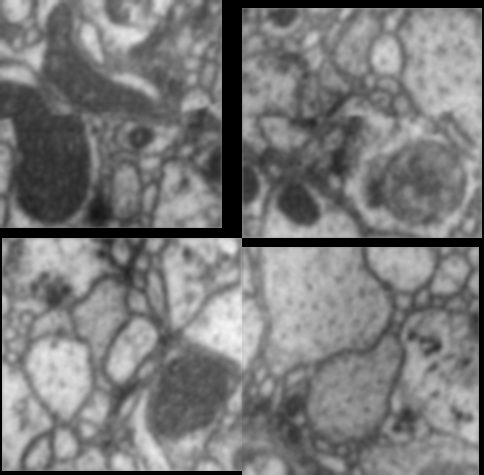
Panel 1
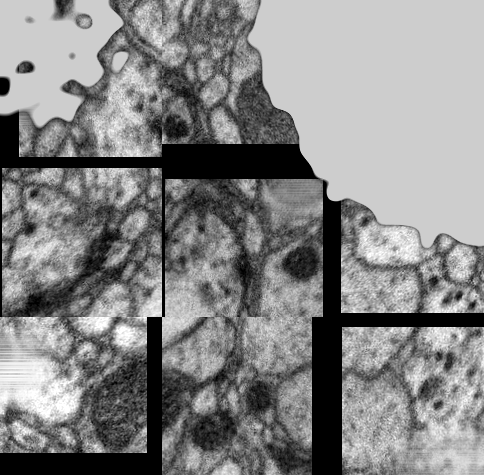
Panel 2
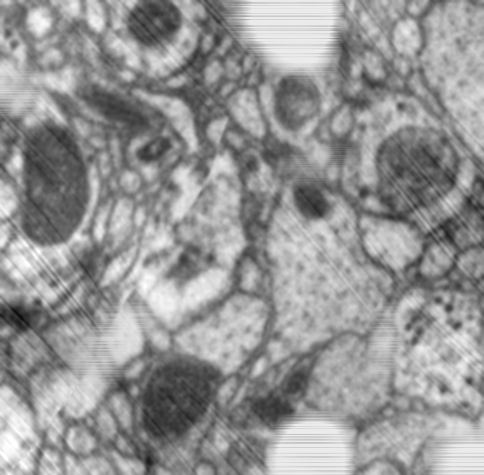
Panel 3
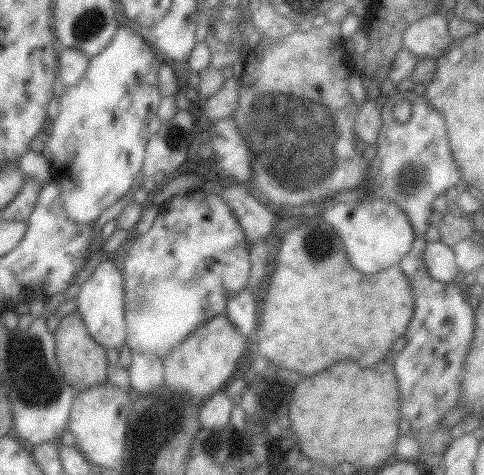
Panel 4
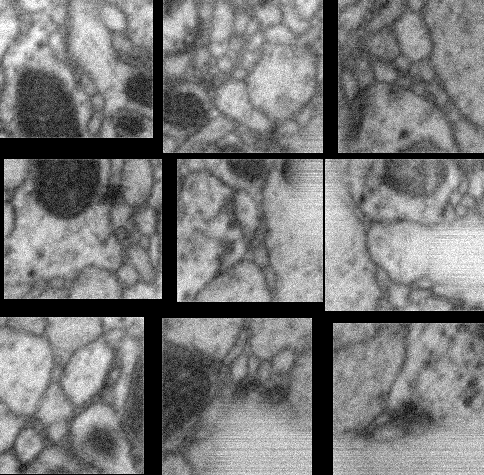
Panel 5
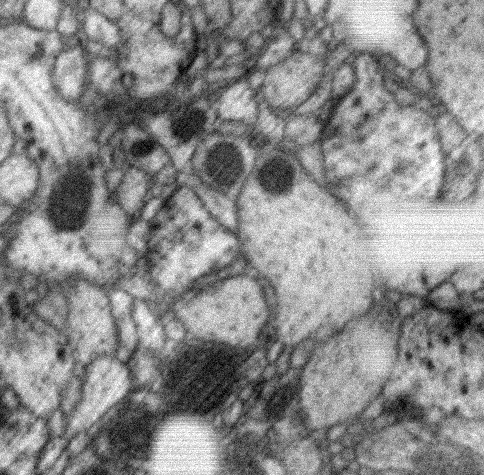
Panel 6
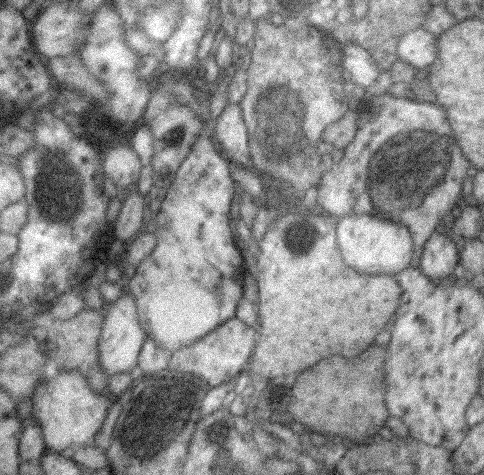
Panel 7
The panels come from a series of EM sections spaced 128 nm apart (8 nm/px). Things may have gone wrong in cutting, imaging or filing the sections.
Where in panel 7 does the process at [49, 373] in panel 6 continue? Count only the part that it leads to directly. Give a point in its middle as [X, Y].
[72, 415]

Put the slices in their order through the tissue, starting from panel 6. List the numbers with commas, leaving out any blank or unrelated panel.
6, 5, 1, 3, 7, 2, 4

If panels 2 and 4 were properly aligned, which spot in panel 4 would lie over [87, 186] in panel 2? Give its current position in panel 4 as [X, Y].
[86, 173]

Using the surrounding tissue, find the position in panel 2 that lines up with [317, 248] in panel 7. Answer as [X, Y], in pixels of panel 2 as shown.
[311, 264]

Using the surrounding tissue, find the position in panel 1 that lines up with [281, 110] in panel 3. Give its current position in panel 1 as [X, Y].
[278, 132]

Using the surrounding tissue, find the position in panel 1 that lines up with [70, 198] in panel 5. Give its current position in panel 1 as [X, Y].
[61, 205]

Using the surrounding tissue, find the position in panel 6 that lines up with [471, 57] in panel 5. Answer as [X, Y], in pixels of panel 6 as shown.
[466, 64]

